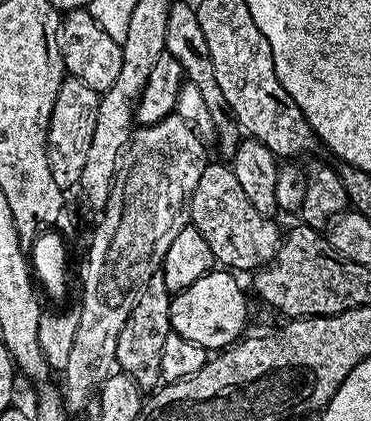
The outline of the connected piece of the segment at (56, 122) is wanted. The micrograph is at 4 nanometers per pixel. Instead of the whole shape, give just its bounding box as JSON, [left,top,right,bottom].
[46,76,100,191]

